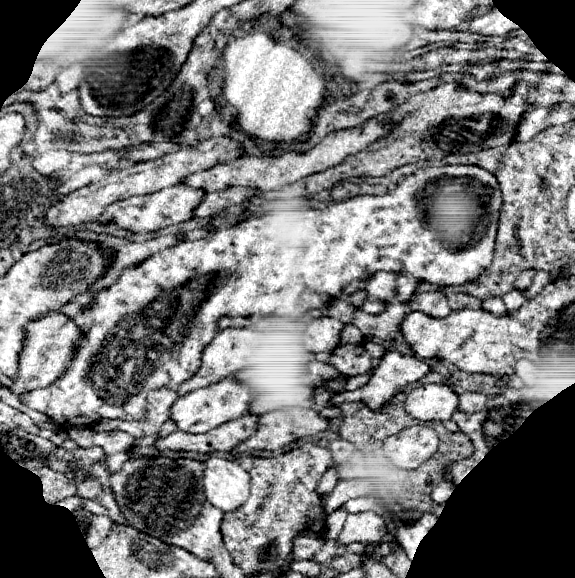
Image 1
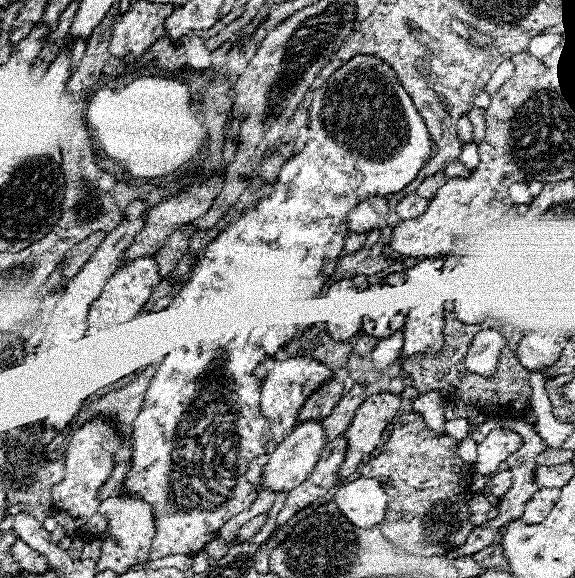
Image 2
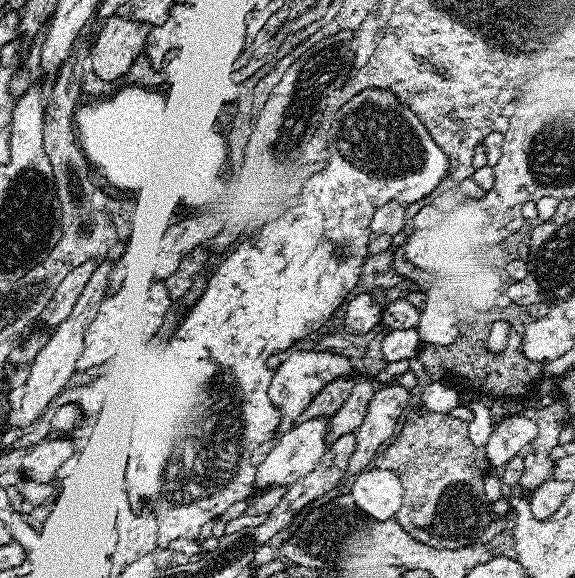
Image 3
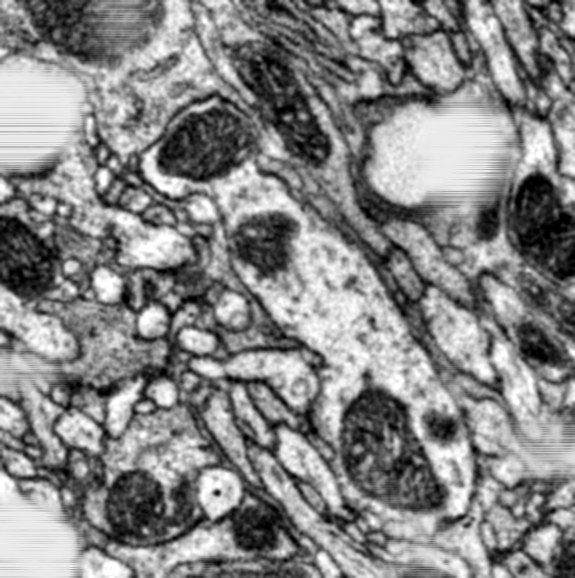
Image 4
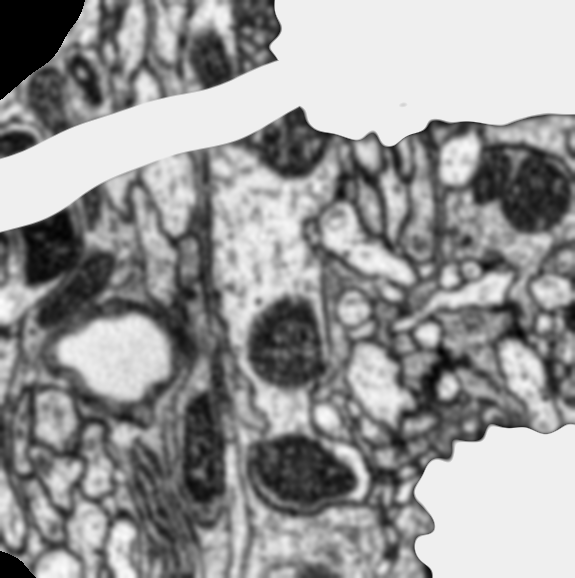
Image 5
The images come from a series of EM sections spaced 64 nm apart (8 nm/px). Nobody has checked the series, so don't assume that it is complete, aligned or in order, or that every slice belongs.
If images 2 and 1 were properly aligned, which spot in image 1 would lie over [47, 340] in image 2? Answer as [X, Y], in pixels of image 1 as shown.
[55, 206]

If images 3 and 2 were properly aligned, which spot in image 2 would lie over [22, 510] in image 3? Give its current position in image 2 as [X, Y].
[59, 541]

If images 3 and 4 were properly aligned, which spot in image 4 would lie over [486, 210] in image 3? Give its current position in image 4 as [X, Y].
[101, 206]

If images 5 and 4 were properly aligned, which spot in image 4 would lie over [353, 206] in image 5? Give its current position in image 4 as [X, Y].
[292, 408]

